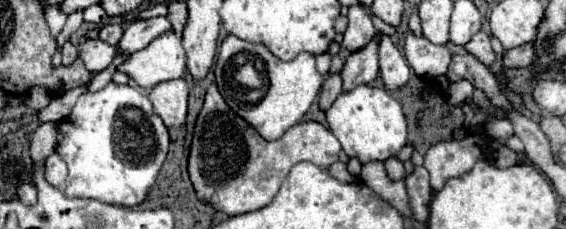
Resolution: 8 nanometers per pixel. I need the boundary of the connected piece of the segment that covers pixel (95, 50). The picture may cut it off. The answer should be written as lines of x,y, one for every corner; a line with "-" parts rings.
86,40
80,46
80,58
92,74
104,70
112,62
114,56
116,56
116,48
102,40

